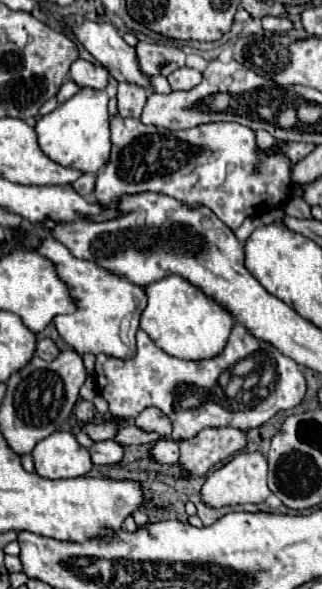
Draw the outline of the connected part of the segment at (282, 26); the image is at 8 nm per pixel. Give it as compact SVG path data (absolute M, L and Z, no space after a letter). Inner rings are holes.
M266 16L266 18L262 18L262 28L264 30L270 30L270 32L288 32L288 30L292 30L292 22L288 20L288 18L272 18L272 16Z

